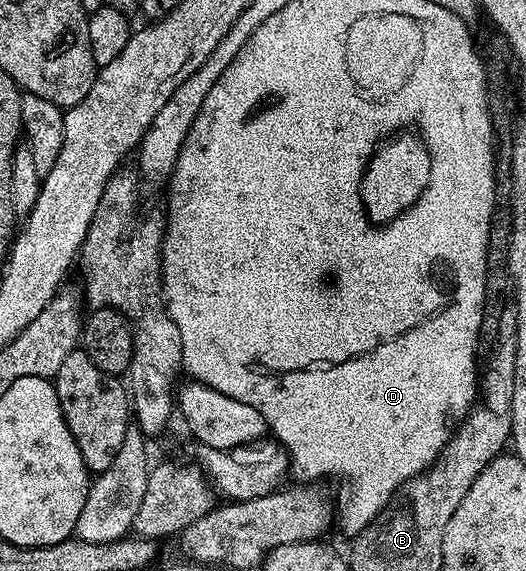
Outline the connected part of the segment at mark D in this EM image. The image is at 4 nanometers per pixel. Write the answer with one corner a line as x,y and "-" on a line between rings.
211,92
211,94
207,94
207,98
203,98
203,106
202,106
202,107
201,107
201,109
200,109
200,110
199,110
199,114
198,114
198,115
197,115
197,117
196,117
196,118
195,118
195,122
194,122
194,123
193,123
193,125
192,125
192,126
191,126
191,130
190,130
190,131
189,131
189,133
188,133
188,134
187,134
187,138
186,138
186,139
185,139
185,141
184,141
184,142
183,142
183,146
182,146
182,147
181,147
181,153
180,153
180,154
179,154
179,158
178,158
178,159
177,159
177,166
176,166
176,168
174,168
174,170
173,170
173,174
172,174
172,177
171,177
171,183
170,183
170,184
169,184
169,185
168,185
168,187
169,187
169,186
170,186
170,188
169,188
169,216
168,216
168,215
167,215
167,223
166,223
166,225
165,225
165,241
164,241
164,242
163,242
163,246
162,246
162,247
161,247
161,285
163,285
163,286
164,286
164,288
165,288
165,305
166,305
166,306
167,306
167,310
168,310
168,311
169,311
169,313
170,313
170,314
171,314
171,318
172,318
172,319
173,319
173,321
174,321
174,322
175,322
175,326
179,326
179,338
183,338
183,368
184,368
184,371
185,371
185,372
186,372
186,373
188,373
188,372
189,372
189,373
188,373
188,375
189,375
189,376
190,376
190,377
192,377
192,379
194,379
194,380
198,380
198,381
199,381
199,383
200,383
200,384
205,384
205,385
207,385
207,386
208,386
208,387
209,387
209,388
214,388
214,389
215,389
215,390
219,390
219,394
227,394
227,398
235,398
235,399
236,399
236,400
238,400
238,401
239,401
239,402
247,402
247,406
255,406
255,410
259,410
259,414
263,414
263,418
264,418
264,419
265,419
265,422
266,422
266,425
267,425
267,428
268,428
268,431
269,431
269,432
270,432
270,433
272,433
272,432
274,432
274,434
275,434
275,435
277,435
277,440
278,440
278,442
279,442
279,443
281,443
281,444
282,444
282,445
281,445
281,444
278,444
278,445
280,445
280,447
281,447
281,448
282,448
282,449
284,449
284,451
285,451
285,452
286,452
286,453
287,453
287,455
288,455
288,457
289,457
289,459
290,459
290,461
291,461
291,472
292,472
292,475
294,475
294,474
295,474
295,475
297,475
297,476
298,476
298,478
299,478
299,479
301,479
301,480
298,480
298,481
301,481
301,482
321,482
321,481
317,481
317,480
321,480
321,479
323,479
323,478
324,478
324,476
338,476
338,478
339,478
339,479
341,479
341,480
346,480
346,482
347,482
347,483
349,483
349,484
345,484
345,485
343,485
343,486
342,486
342,488
341,488
341,516
340,516
340,512
339,512
339,524
340,524
340,520
341,520
341,528
342,528
342,530
343,530
343,531
345,531
345,532
346,532
346,534
347,534
347,535
349,535
349,538
356,538
356,537
357,537
357,536
358,536
358,535
360,535
360,533
361,533
361,532
362,532
362,531
363,531
363,530
364,530
364,528
368,528
368,527
369,527
369,525
370,525
370,524
372,524
372,523
374,523
374,521
376,521
376,519
377,519
377,515
378,515
378,514
379,514
379,513
381,513
381,512
384,512
384,511
385,511
385,509
386,509
386,508
388,508
388,507
389,507
389,505
390,505
390,503
391,503
391,501
392,501
392,500
393,500
393,499
394,499
394,497
396,497
396,496
397,496
397,495
398,495
398,493
400,493
400,490
401,490
401,488
402,488
402,487
403,487
403,486
404,486
404,485
405,485
405,483
407,483
407,482
408,482
408,481
409,481
409,480
410,480
410,479
411,479
411,478
415,478
415,477
416,477
416,476
417,476
417,475
419,475
419,473
421,473
421,472
425,472
425,471
427,471
427,470
428,470
428,469
429,469
429,468
430,468
430,466
432,466
432,464
433,464
433,463
434,463
434,462
435,462
435,461
437,461
437,456
438,456
438,455
439,455
439,453
440,453
440,452
441,452
441,451
443,451
443,450
444,450
444,448
445,448
445,443
447,443
447,442
448,442
448,440
449,440
449,438
450,438
450,435
451,435
451,434
452,434
452,433
454,433
454,432
456,432
456,431
457,431
457,429
458,429
458,428
460,428
460,426
461,426
461,423
462,423
462,422
463,422
463,421
465,421
465,418
466,418
466,416
468,416
468,414
469,414
469,409
470,409
470,408
472,408
472,407
474,407
474,404
475,404
475,401
476,401
476,400
477,400
477,399
478,399
478,396
479,396
479,364
476,364
476,360
477,360
477,352
478,352
478,353
479,353
479,341
480,341
480,338
481,338
481,323
482,323
482,322
483,322
483,310
484,310
484,309
485,309
485,279
486,279
486,278
487,278
487,238
488,238
488,237
489,237
489,227
490,227
490,226
491,226
491,218
492,218
492,217
493,217
493,209
494,209
494,207
495,207
495,201
496,201
496,199
497,199
497,190
496,190
496,187
495,187
495,152
485,152
485,144
481,144
481,160
449,160
449,156
453,156
453,152
449,152
449,148
441,148
441,144
433,144
433,148
432,148
432,149
431,149
431,150
430,150
430,151
429,151
429,154
430,154
430,164
431,164
431,170
430,170
430,180
429,180
429,181
428,181
428,182
427,182
427,186
426,186
426,188
425,188
425,189
424,189
424,190
423,190
423,192
422,192
422,194
421,194
421,197
420,197
420,198
419,198
419,199
418,199
418,200
417,200
417,203
416,203
416,204
413,204
413,205
412,205
412,206
411,206
411,207
410,207
410,208
408,208
408,209
406,209
406,211
405,211
405,212
401,212
401,213
399,213
399,215
398,215
398,216
397,216
397,217
395,217
395,218
394,218
394,219
393,219
393,220
391,220
391,221
389,221
389,222
388,222
388,223
382,223
382,224
381,224
381,225
380,225
380,226
375,226
375,224
374,224
374,222
373,222
373,221
371,221
371,220
370,220
370,219
369,219
369,217
367,217
367,216
366,216
366,213
365,213
365,208
364,208
364,206
363,206
363,204
362,204
362,202
361,202
361,179
362,179
362,178
363,178
363,176
364,176
364,172
365,172
365,166
366,166
366,164
365,164
365,163
363,163
363,150
361,150
361,148
359,148
359,146
357,146
357,144
359,144
359,142
363,142
363,140
379,140
379,138
378,138
378,136
377,136
377,135
376,135
376,134
371,134
371,132
367,132
367,122
377,122
377,124
387,124
387,122
391,122
391,120
393,120
393,118
391,118
391,112
389,112
389,104
381,104
381,108
365,108
365,104
357,104
357,96
353,96
353,92

